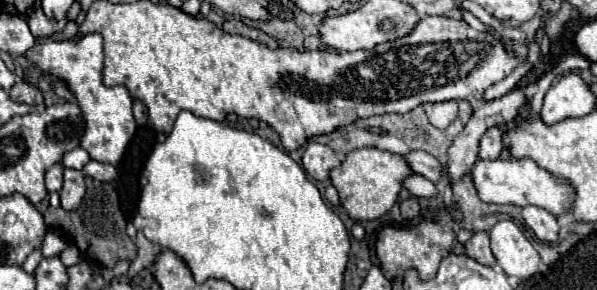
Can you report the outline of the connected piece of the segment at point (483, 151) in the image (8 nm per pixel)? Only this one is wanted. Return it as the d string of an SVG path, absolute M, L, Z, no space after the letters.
M489 128L489 130L483 134L481 142L479 142L479 158L483 158L483 160L485 160L485 158L489 158L489 160L499 158L501 150L503 150L501 130L499 130L499 128Z

